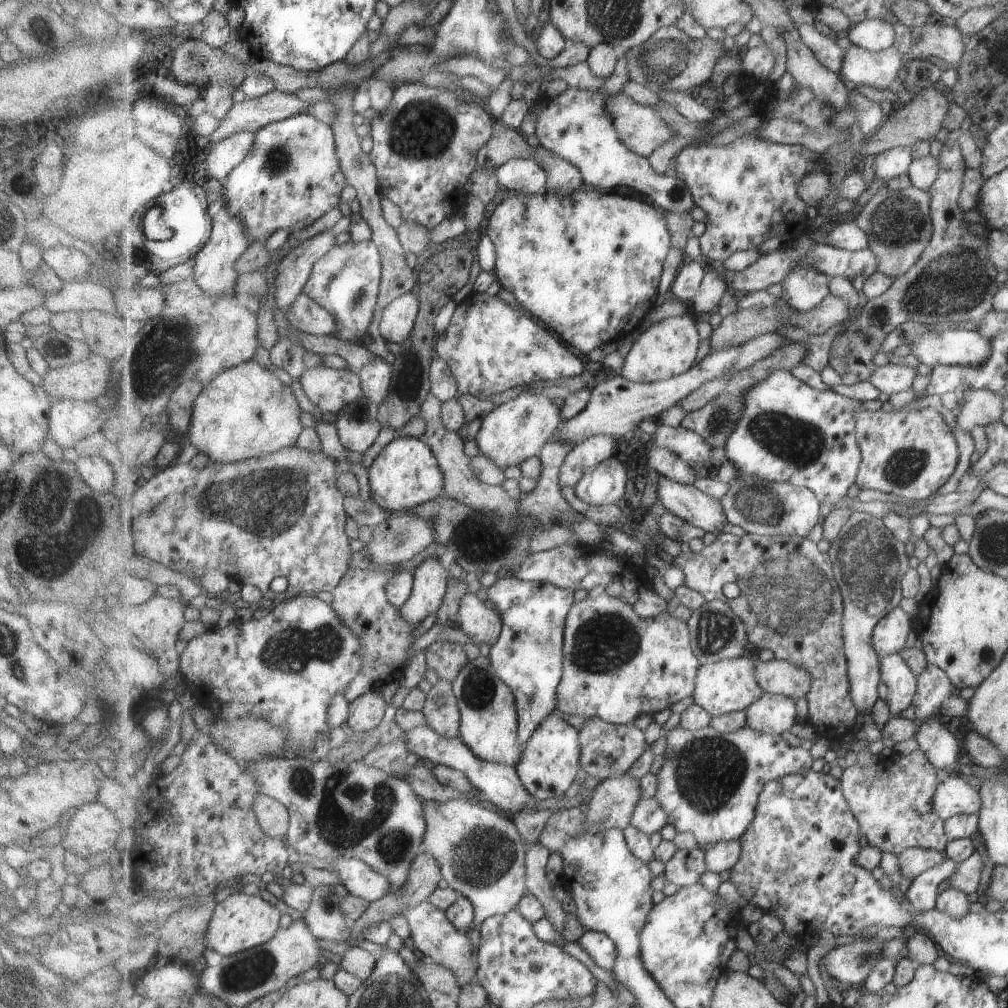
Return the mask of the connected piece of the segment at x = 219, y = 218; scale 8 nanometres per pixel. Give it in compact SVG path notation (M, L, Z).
M220 196L217 205L211 208L212 215L212 232L209 243L196 256L194 264L194 277L199 286L211 294L211 296L235 296L235 286L237 286L237 270L235 270L235 262L239 260L239 256L250 248L251 238L245 230L245 224L241 222L239 214L235 214L225 198Z

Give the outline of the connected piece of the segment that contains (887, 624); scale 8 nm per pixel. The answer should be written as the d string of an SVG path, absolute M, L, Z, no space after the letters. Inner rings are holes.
M897 606L875 628L873 646L875 646L879 657L901 652L907 646L907 638L911 631L911 614Z

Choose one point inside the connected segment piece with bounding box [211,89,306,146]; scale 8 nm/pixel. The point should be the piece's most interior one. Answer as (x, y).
(255, 113)

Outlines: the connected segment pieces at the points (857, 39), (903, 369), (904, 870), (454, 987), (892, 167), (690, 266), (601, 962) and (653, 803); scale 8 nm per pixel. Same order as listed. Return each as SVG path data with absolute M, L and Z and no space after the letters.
M879 18L857 23L848 33L852 45L857 45L869 51L880 52L895 44L895 28L889 20Z
M887 364L887 366L875 368L868 382L877 390L891 396L910 390L918 375L917 368L911 368L905 364Z
M917 847L903 851L897 855L897 858L901 864L901 874L910 880L918 878L923 872L927 872L947 859L943 853L939 853L939 850Z
M428 959L412 964L411 968L429 993L445 992L453 997L457 997L459 994L461 986L455 976L455 970L449 970L447 966L441 966Z
M896 147L884 154L875 156L874 169L877 178L888 182L900 174L907 174L914 162L911 147Z
M702 259L685 260L675 283L671 285L673 295L679 298L680 302L690 305L706 275Z
M584 928L576 941L599 968L613 971L618 958L618 947L607 933Z
M657 798L642 799L637 807L631 825L643 830L645 834L660 832L670 821L671 814L667 812L667 808Z

